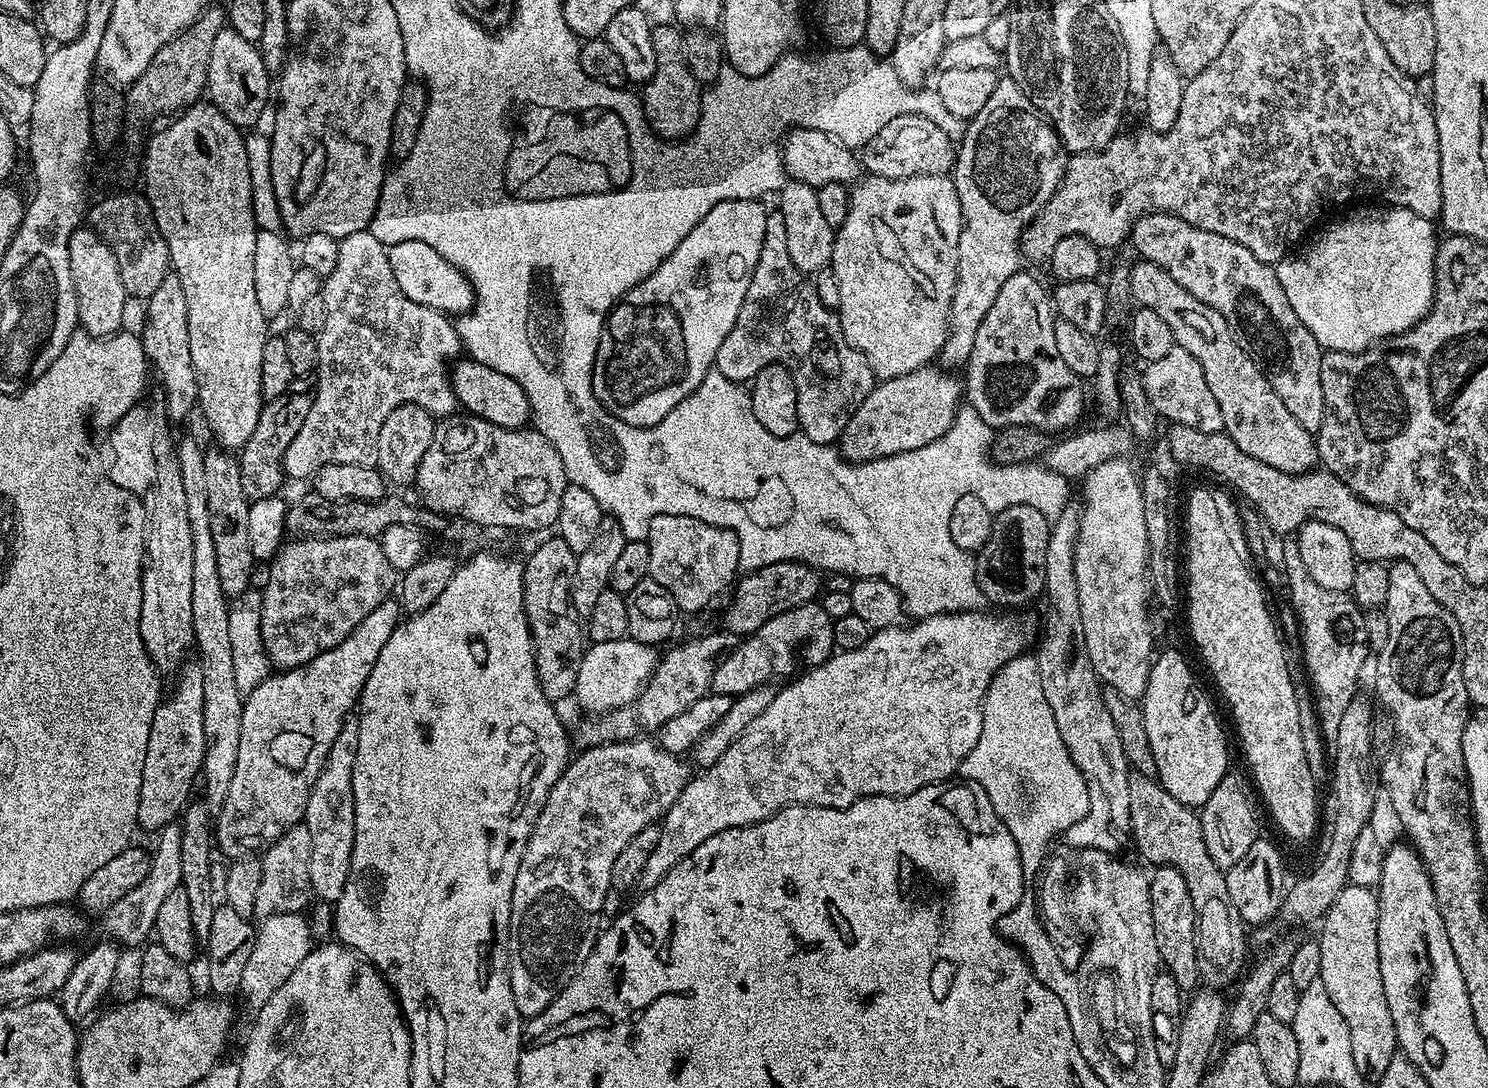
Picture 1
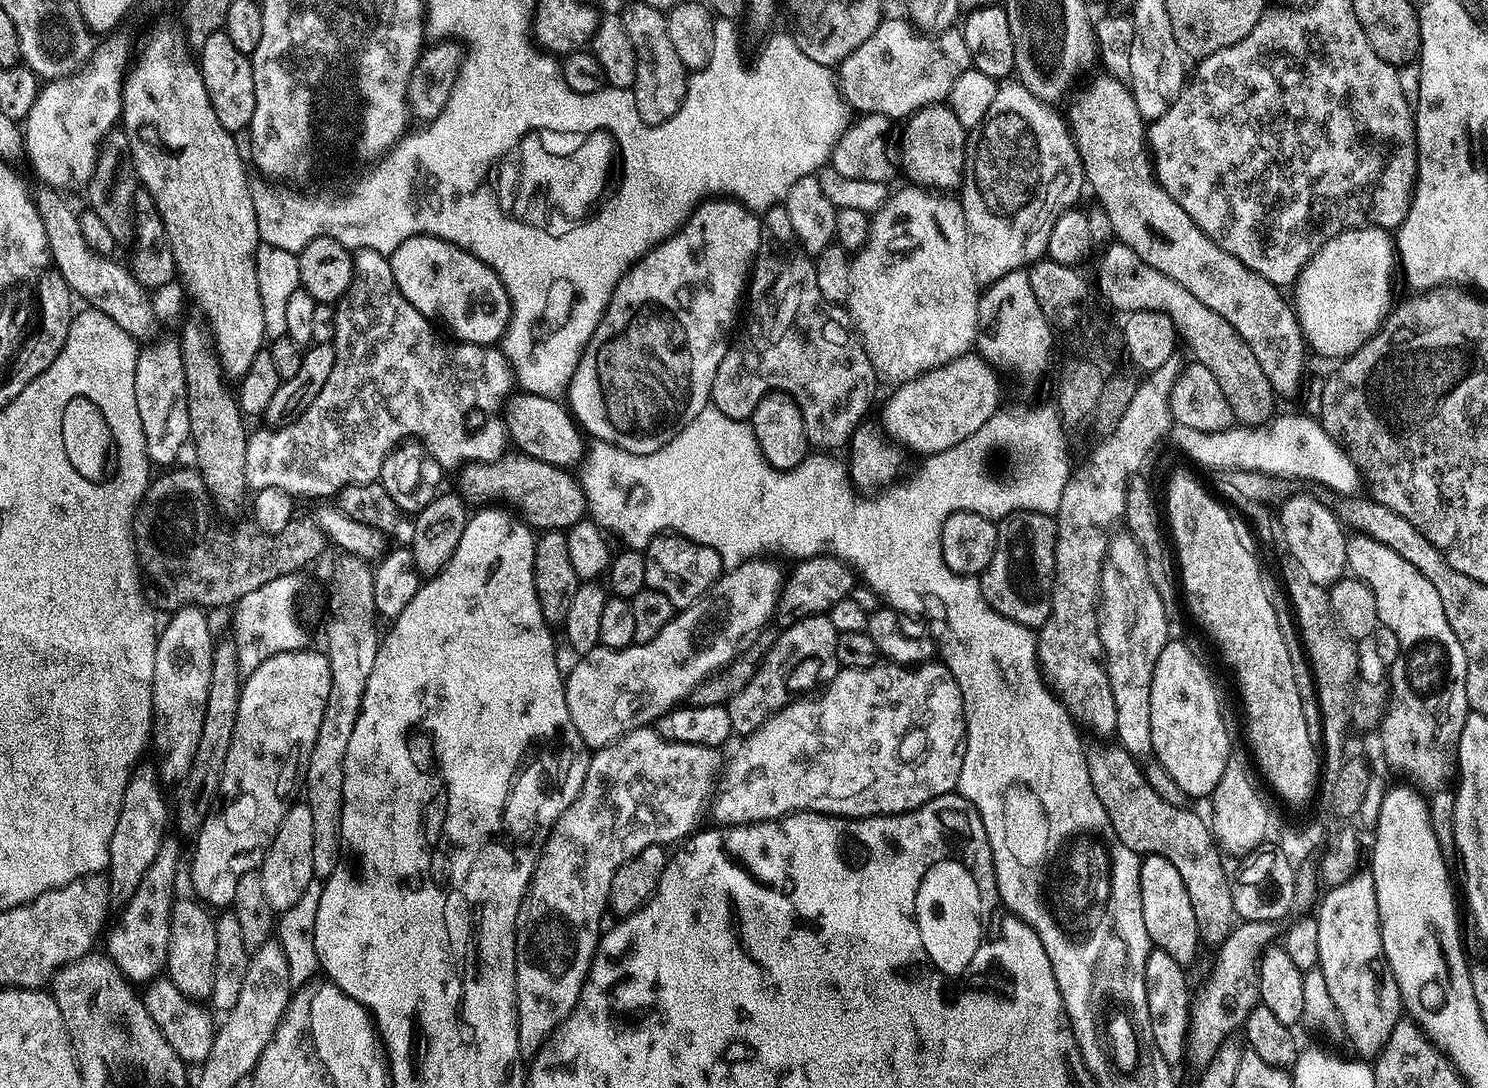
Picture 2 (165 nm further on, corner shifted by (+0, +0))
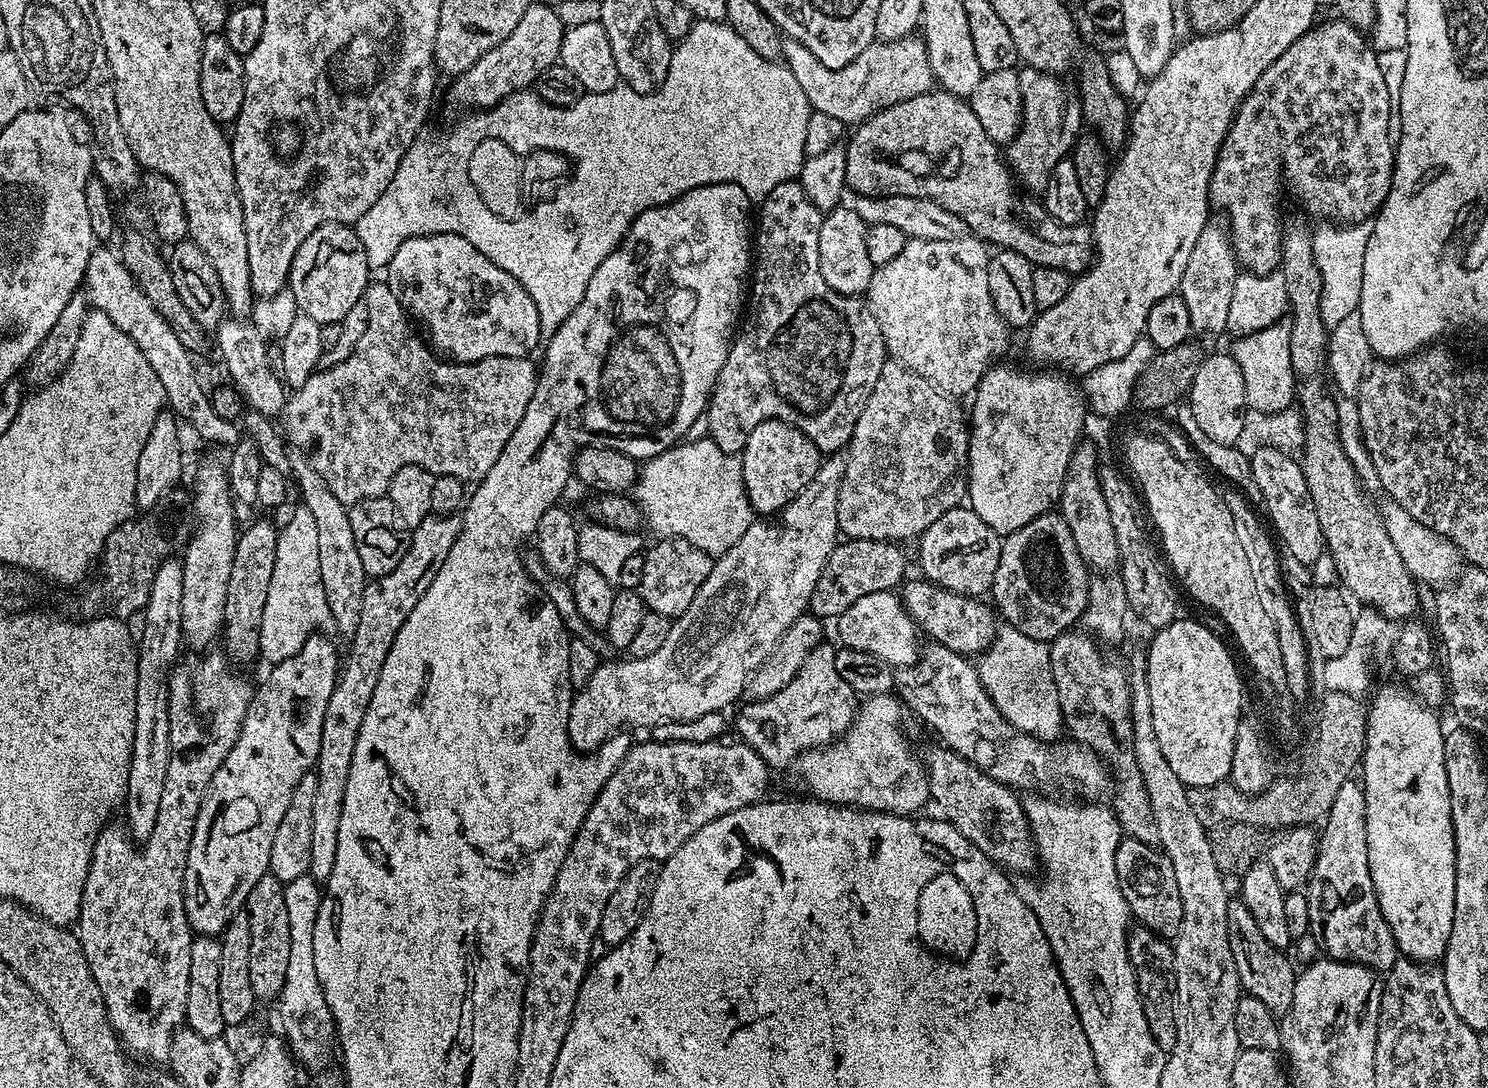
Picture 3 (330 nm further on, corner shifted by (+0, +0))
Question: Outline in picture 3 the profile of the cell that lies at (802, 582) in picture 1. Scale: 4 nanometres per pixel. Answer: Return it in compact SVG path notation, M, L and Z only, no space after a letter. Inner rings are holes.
M845 539L837 543L836 549L826 558L826 566L822 566L822 574L818 574L818 583L814 585L814 594L808 599L808 612L823 622L835 621L858 598L866 598L866 594L891 592L899 589L905 579L904 552L899 543L891 539L870 541Z

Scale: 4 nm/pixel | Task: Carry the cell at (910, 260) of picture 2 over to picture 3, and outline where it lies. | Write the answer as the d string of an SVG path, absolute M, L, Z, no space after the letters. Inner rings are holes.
M965 235L965 240L913 240L886 266L875 269L866 293L866 303L882 330L884 350L903 367L953 398L975 393L980 380L1008 348L1010 329L998 314L988 281L989 249L984 241Z

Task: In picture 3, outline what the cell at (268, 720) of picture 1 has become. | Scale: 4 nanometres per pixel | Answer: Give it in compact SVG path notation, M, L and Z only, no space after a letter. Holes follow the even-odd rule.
M327 635L306 638L302 650L298 650L294 658L271 665L269 672L272 673L265 678L261 688L255 689L242 722L240 737L238 742L234 742L234 750L226 754L222 766L204 792L184 875L184 909L193 933L219 937L231 922L232 915L243 909L250 890L254 890L254 882L269 875L270 846L274 842L278 822L282 822L286 806L290 806L290 794L294 794L294 786L302 782L305 774L315 769L326 706L330 702L330 694L336 689L336 673L342 663L341 657L336 657L335 646L324 636Z

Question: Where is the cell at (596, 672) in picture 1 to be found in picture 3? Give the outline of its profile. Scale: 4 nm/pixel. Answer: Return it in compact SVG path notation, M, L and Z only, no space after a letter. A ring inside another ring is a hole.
M832 454L824 458L814 479L779 513L778 518L780 518L780 521L777 524L753 522L748 527L746 534L742 534L742 538L738 538L738 542L734 542L734 546L730 546L730 550L726 550L726 554L722 554L713 563L706 582L702 582L698 594L694 594L694 602L690 602L690 606L686 606L686 610L681 616L677 616L672 620L670 634L666 634L666 642L662 642L662 647L659 650L654 650L654 654L650 654L650 658L638 658L637 660L631 658L623 658L624 660L605 659L597 666L594 674L590 674L590 678L585 682L583 688L579 689L571 697L568 706L568 743L576 749L577 753L595 753L607 739L610 739L612 735L619 733L621 730L631 730L630 728L651 730L666 722L682 722L690 718L699 718L701 714L724 712L727 709L727 704L734 703L733 705L735 705L741 699L743 687L746 686L749 675L754 668L752 659L757 656L757 661L763 662L767 660L768 653L782 638L782 634L786 633L787 628L799 616L808 612L808 599L810 594L814 594L814 585L818 583L818 574L822 574L822 566L826 566L826 558L830 558L830 554L836 549L838 535L840 534L838 492L840 480L843 477L844 462L845 457L840 454Z

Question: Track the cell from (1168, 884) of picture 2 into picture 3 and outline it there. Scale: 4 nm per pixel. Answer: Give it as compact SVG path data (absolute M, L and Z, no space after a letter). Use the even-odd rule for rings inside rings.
M1124 838L1116 851L1116 873L1118 886L1122 886L1122 898L1126 898L1135 923L1159 936L1175 938L1182 926L1182 894L1178 894L1178 881L1174 878L1174 866L1170 866L1170 858L1166 858L1159 847Z

